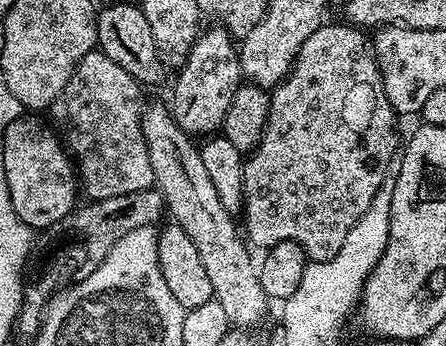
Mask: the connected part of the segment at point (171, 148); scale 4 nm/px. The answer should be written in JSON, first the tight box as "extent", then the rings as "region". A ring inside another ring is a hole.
{"extent":[142,101,268,327],"region":[[[154,101],[142,110],[142,130],[144,131],[144,143],[148,147],[148,159],[152,163],[152,175],[154,185],[159,193],[166,198],[166,213],[171,217],[173,224],[178,225],[196,243],[196,251],[200,251],[200,263],[204,263],[204,272],[212,283],[214,292],[213,300],[224,307],[224,315],[228,315],[231,326],[254,327],[262,321],[266,313],[268,298],[264,295],[264,287],[260,287],[258,278],[258,265],[250,258],[251,250],[244,240],[243,234],[234,226],[235,218],[220,203],[220,195],[216,195],[216,187],[212,178],[208,176],[208,170],[204,167],[204,159],[198,154],[199,146],[191,134],[185,133],[174,121],[174,114],[169,108],[166,109],[160,102]]]}

